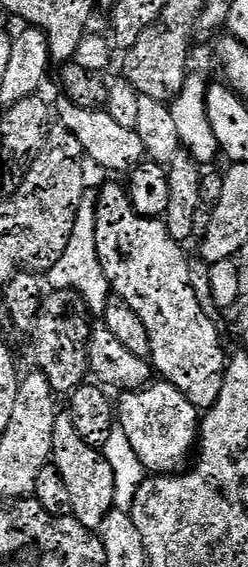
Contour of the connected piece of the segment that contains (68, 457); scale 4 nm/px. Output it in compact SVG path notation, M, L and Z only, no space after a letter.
M65 413L58 414L53 426L51 463L65 487L68 510L73 510L70 511L72 518L88 529L100 528L101 522L114 510L115 474L102 452L85 443Z

